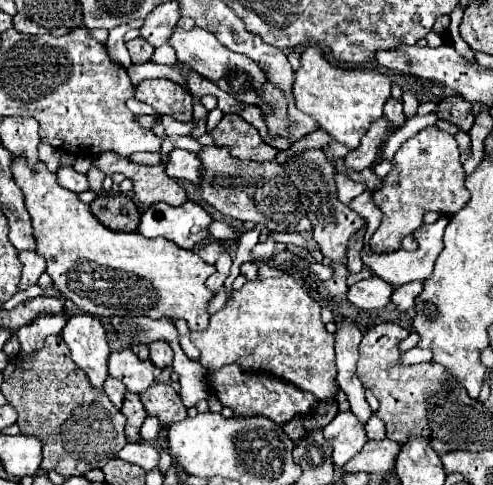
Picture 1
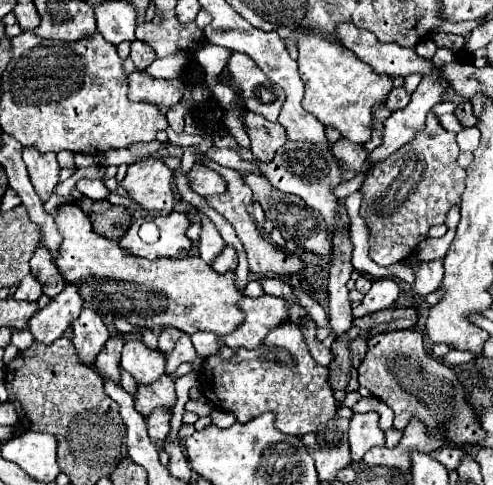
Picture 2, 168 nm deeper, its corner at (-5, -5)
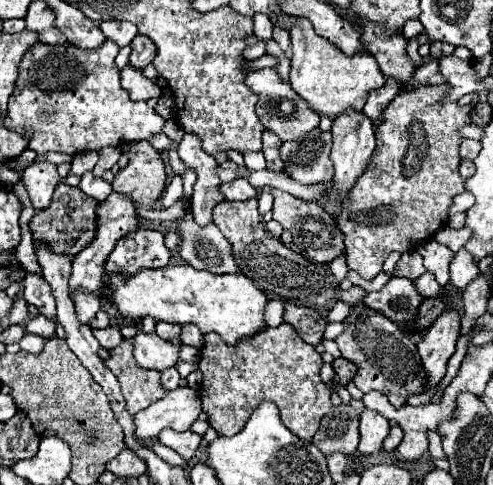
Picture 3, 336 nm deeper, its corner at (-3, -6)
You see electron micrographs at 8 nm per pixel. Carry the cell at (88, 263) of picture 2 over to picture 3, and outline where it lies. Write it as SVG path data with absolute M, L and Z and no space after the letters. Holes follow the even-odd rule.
M176 264L158 270L140 270L130 278L114 274L114 278L110 278L110 286L114 286L110 302L118 306L124 318L136 322L150 316L156 322L164 320L180 326L196 324L202 334L216 332L226 344L236 344L238 340L250 338L266 328L264 306L268 298L248 276L240 272L218 276L194 270L190 264Z

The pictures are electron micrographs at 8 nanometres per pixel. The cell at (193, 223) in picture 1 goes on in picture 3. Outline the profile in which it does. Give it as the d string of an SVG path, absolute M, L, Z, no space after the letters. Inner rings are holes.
M138 228L116 242L106 262L106 274L136 274L140 268L162 268L170 264L170 258L172 250L164 244L162 232Z

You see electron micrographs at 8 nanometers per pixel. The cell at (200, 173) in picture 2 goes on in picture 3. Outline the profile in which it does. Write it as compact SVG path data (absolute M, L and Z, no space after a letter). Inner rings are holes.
M242 178L226 182L226 184L220 184L218 188L220 188L220 192L222 192L222 196L226 200L248 200L248 198L258 196L258 190L252 188L248 180L242 180Z

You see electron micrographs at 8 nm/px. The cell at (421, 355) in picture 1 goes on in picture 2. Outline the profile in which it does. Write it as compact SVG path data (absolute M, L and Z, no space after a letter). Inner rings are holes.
M450 351L446 357L442 357L448 365L464 365L464 363L470 363L476 359L476 355L472 351Z

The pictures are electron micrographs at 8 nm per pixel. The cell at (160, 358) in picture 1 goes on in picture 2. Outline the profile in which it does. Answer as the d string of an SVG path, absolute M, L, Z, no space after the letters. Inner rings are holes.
M164 327L160 331L160 337L158 337L158 349L162 353L170 353L174 349L176 341L180 339L180 335L182 335L180 329L176 329L176 327Z

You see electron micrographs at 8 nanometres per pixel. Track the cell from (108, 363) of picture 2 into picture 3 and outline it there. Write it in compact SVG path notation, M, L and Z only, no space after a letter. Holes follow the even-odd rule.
M108 326L104 330L94 330L94 336L98 338L100 346L102 348L112 348L112 346L118 346L118 342L122 342L122 334L120 334L120 328L118 326Z

